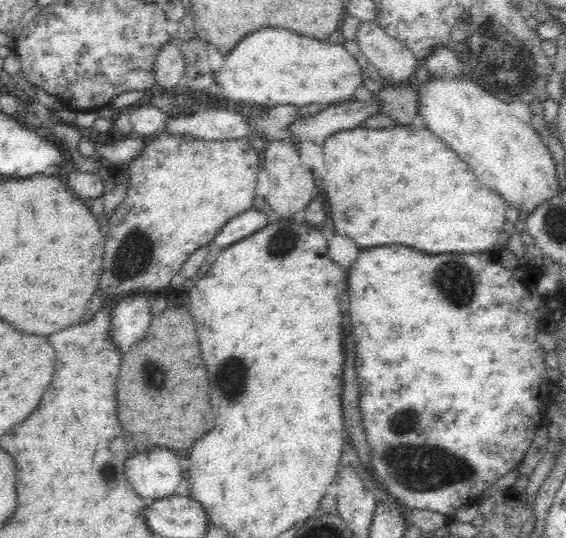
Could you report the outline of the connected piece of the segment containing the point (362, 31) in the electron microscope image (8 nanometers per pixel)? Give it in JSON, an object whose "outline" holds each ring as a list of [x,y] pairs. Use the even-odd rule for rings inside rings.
{"outline":[[[361,21],[355,42],[362,55],[374,65],[390,84],[408,83],[420,62],[402,41],[387,35],[375,21]]]}

